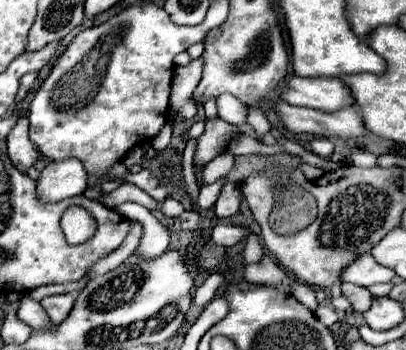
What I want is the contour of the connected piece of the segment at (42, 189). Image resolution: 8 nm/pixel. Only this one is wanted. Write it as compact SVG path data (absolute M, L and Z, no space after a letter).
M67 158L45 166L37 180L37 192L41 200L59 202L71 196L79 196L87 190L89 174L85 172L81 160Z

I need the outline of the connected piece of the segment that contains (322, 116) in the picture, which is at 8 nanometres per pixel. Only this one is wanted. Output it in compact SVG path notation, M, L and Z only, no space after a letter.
M287 102L277 104L277 114L289 132L305 132L315 136L337 136L337 138L359 138L369 130L357 110L345 108L337 112L317 112L309 108L297 108Z

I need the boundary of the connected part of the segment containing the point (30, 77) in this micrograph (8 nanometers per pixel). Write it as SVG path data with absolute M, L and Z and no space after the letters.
M33 72L33 74L27 74L27 76L21 80L21 88L19 88L17 100L23 100L23 98L27 98L27 94L33 90L33 86L35 86L37 78L39 78L39 72Z

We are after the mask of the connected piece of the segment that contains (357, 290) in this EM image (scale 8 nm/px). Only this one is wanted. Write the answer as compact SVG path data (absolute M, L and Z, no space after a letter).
M347 282L341 288L343 288L343 294L351 300L353 308L357 312L367 312L369 310L369 306L373 302L373 294L367 288L361 288L361 286L355 286L355 284L347 284Z

